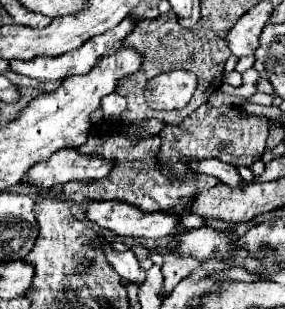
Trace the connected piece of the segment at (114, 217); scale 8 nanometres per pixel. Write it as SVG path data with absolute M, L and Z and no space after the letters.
M90 201L84 209L90 223L114 235L136 239L162 239L174 233L178 215L142 213L138 207L118 201Z

